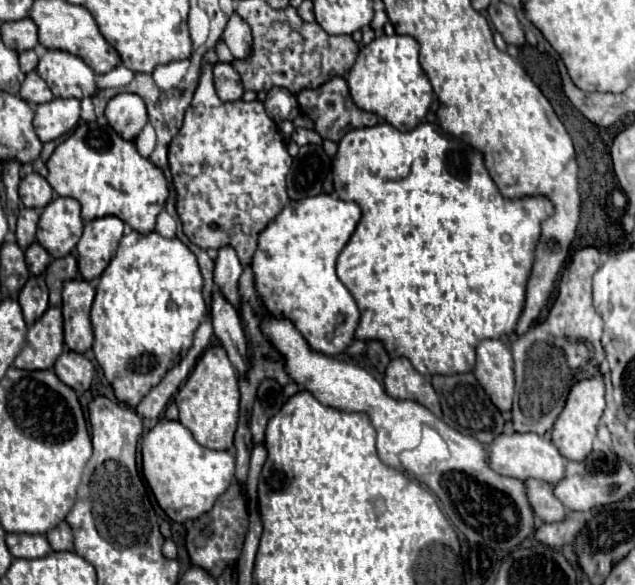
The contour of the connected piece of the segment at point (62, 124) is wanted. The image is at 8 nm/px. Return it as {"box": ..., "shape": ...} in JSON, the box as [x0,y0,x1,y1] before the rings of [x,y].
{"box":[34,99,80,143],"shape":[[[52,99],[36,107],[34,129],[42,143],[68,135],[80,119],[78,99]]]}

